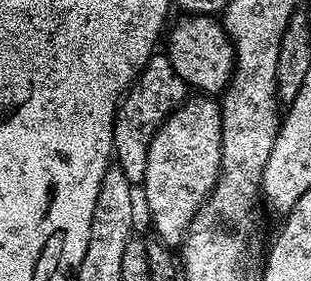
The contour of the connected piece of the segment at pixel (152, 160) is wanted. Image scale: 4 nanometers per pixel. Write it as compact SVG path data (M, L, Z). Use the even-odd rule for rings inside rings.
M192 95L185 100L184 104L168 116L162 123L162 127L154 135L154 139L150 143L150 151L146 155L146 175L142 182L142 190L144 189L144 201L148 204L148 213L152 216L152 225L156 228L159 244L169 247L180 247L184 244L184 237L188 234L190 223L194 219L194 215L202 207L202 203L212 193L212 188L216 185L216 180L220 178L220 152L222 151L222 115L220 114L220 106L211 96L208 95Z

